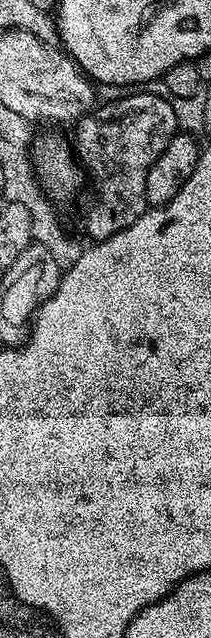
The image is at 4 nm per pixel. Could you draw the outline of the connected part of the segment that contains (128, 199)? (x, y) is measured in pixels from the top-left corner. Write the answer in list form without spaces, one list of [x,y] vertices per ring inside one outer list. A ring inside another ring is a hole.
[[[125,92],[122,93],[125,94],[122,98],[117,98],[106,106],[98,105],[75,126],[77,129],[75,154],[87,171],[88,181],[89,178],[93,181],[93,199],[90,200],[89,211],[85,214],[85,230],[93,242],[102,242],[131,228],[131,224],[135,224],[135,220],[142,218],[146,210],[150,209],[147,200],[147,172],[151,172],[151,164],[159,160],[159,152],[167,148],[167,144],[179,130],[177,114],[173,111],[174,103],[168,97],[160,93],[159,95],[137,93],[141,92]]]

